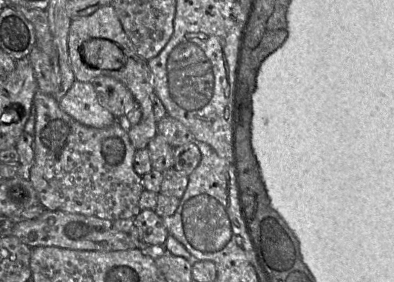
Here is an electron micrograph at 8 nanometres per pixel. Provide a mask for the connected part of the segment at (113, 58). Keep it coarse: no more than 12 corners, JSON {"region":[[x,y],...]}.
{"region":[[91,39],[82,47],[94,68],[119,70],[121,48],[108,39]]}

